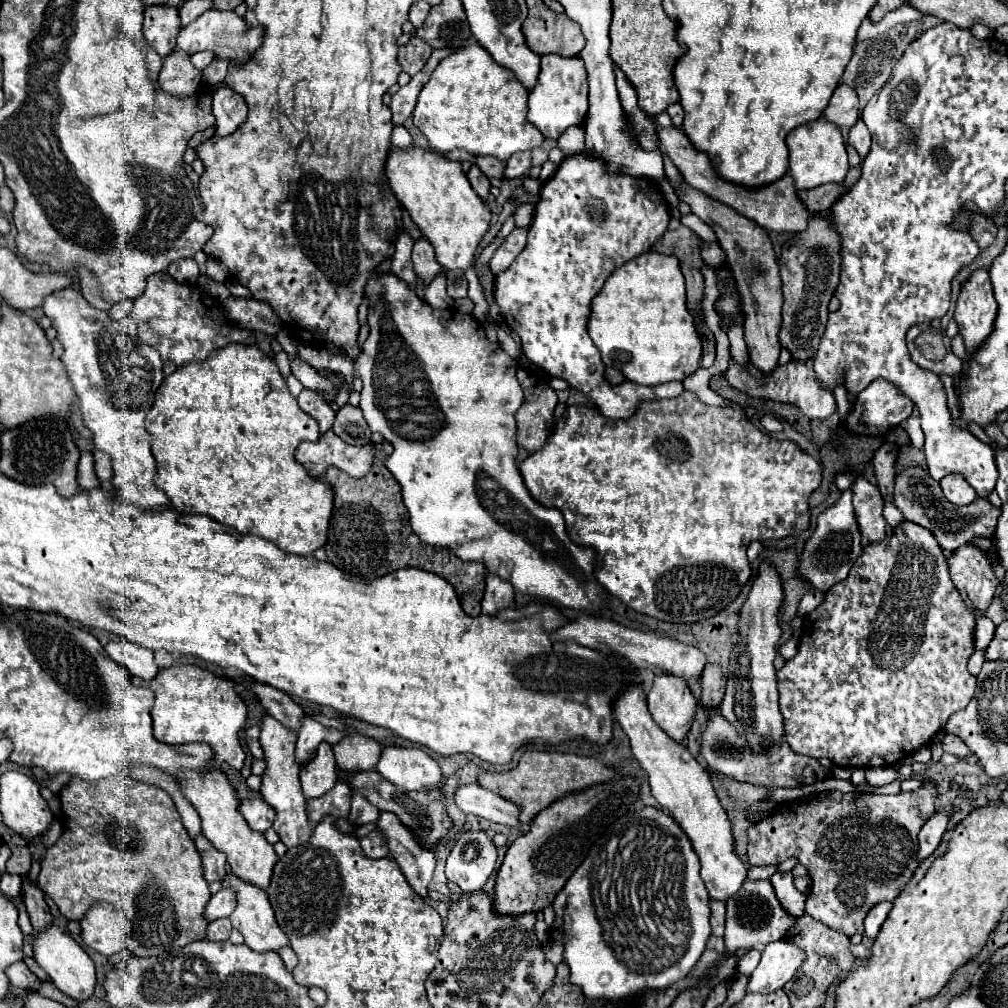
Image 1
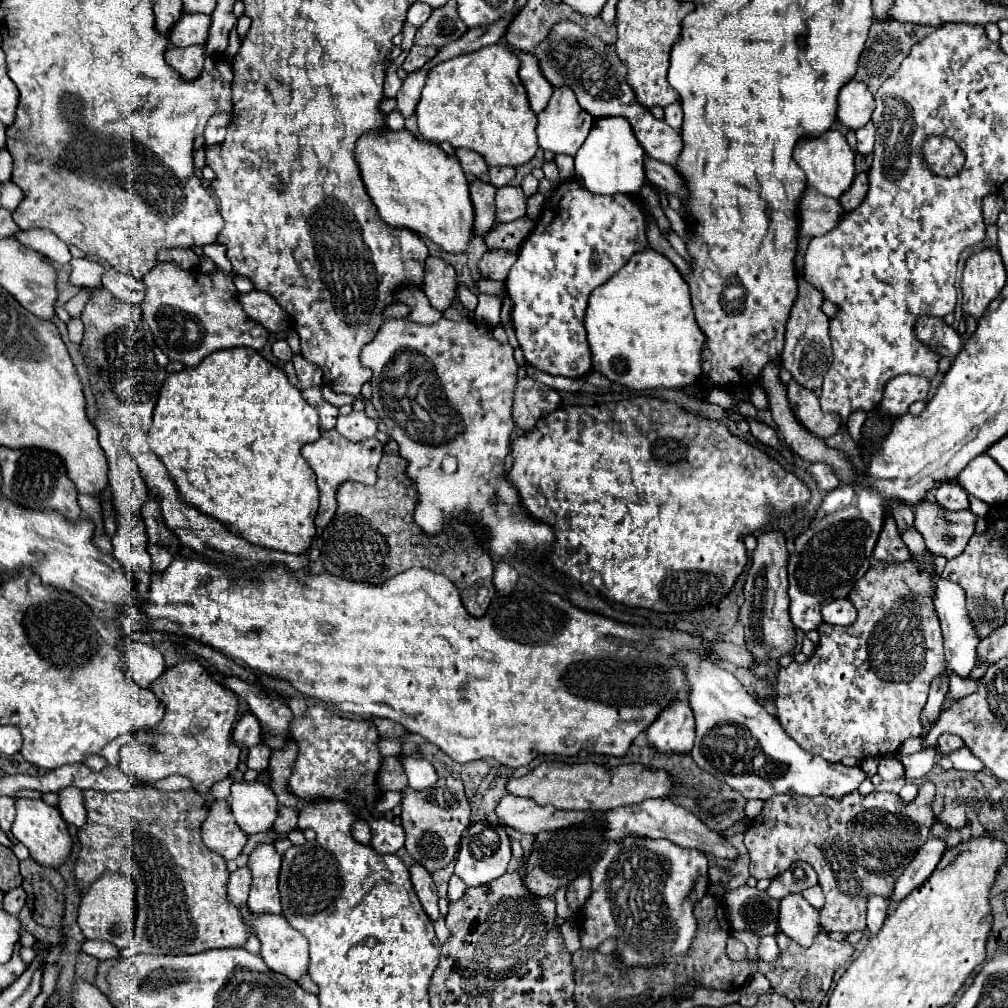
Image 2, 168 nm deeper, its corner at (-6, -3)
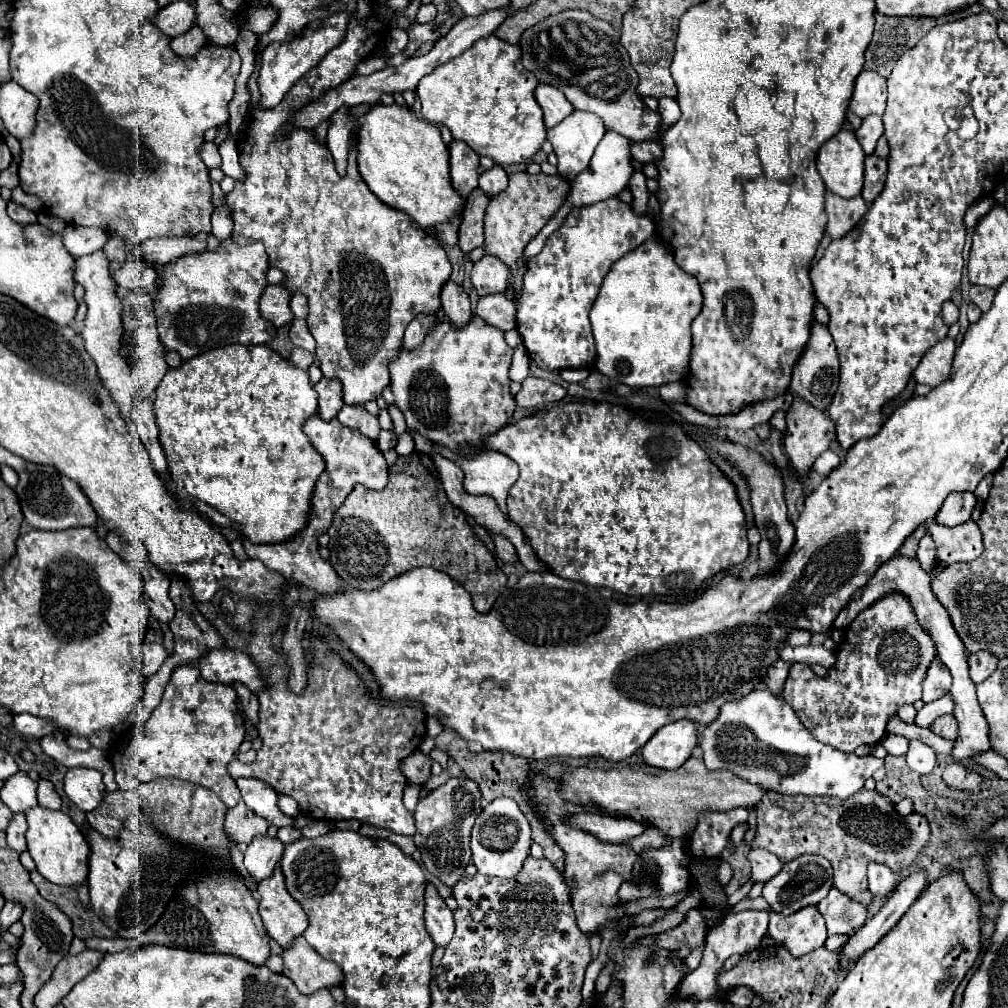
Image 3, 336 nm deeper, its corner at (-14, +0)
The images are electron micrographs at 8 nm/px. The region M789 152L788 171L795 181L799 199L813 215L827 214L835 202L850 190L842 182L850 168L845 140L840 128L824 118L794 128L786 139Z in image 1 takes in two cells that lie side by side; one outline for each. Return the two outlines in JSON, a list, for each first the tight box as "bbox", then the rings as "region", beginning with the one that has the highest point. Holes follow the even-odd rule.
[{"bbox":[786,118,850,191],"region":[[[824,118],[794,128],[786,139],[789,152],[788,171],[798,191],[810,190],[823,184],[842,183],[850,168],[845,140],[840,128]]]},{"bbox":[798,183,850,215],"region":[[[829,183],[810,190],[798,191],[799,199],[813,215],[827,214],[835,202],[839,201],[850,187],[842,183]]]}]

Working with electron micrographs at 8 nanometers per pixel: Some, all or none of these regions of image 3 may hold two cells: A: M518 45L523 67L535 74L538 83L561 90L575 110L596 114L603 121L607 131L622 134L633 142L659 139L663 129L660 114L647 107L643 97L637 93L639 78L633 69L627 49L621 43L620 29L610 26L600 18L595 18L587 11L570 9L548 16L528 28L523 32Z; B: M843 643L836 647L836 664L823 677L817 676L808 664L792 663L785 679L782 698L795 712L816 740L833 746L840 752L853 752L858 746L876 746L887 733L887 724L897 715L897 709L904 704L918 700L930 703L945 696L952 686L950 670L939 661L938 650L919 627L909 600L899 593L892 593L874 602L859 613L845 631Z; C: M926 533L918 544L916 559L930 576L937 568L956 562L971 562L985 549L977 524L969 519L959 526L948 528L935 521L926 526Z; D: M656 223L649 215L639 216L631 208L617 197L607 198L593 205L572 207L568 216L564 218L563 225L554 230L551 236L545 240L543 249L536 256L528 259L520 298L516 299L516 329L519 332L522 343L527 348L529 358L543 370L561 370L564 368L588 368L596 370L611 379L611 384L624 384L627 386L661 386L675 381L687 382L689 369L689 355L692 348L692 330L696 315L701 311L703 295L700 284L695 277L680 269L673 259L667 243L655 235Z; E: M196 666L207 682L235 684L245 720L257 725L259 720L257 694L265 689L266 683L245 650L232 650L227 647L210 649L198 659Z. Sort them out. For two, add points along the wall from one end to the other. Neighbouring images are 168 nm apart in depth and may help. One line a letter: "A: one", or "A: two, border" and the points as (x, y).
A: one
B: two, border (937, 656), (930, 663), (922, 678), (921, 699)
C: two, border (926, 533), (931, 537), (935, 546), (935, 556), (939, 566)
D: two, border (654, 235), (621, 256), (601, 282), (589, 310), (595, 369)
E: two, border (235, 684), (237, 682), (243, 684), (256, 695)

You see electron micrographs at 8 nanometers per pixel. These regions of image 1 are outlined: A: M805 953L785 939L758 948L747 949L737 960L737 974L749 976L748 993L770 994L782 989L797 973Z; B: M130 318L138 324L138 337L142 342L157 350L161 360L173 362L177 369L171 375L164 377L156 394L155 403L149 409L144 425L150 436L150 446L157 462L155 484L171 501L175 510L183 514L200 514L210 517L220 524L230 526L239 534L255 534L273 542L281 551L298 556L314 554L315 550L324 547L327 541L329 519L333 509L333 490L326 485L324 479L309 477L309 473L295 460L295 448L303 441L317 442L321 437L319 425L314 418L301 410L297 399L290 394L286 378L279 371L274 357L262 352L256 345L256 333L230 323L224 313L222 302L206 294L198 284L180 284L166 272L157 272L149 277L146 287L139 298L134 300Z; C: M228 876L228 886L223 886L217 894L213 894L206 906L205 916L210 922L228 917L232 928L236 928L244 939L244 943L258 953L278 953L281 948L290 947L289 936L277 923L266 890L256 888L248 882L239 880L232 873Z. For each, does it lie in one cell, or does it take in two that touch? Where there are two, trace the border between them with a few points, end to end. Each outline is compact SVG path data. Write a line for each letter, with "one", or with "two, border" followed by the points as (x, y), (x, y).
A: two, border (761, 949), (759, 961), (749, 976)
B: two, border (255, 345), (237, 342), (229, 343), (216, 349), (205, 359), (189, 361), (177, 367)
C: two, border (229, 885), (234, 890), (236, 905), (228, 916)

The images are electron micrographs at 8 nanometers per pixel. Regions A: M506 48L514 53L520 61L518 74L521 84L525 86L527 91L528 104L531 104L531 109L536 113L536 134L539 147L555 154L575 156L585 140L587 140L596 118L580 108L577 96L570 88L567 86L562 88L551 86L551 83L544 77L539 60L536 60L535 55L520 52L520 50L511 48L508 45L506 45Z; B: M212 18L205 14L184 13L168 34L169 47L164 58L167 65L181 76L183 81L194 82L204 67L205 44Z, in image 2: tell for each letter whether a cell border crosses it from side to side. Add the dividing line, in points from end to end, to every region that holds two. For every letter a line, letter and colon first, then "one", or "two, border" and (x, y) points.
A: two, border (553, 87), (545, 107), (536, 114)
B: two, border (169, 45), (182, 47), (200, 44), (203, 46)

